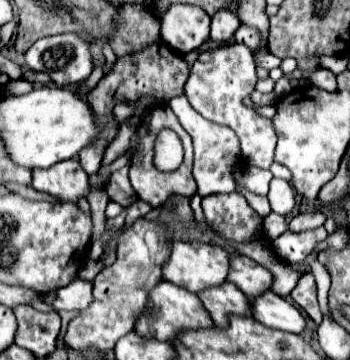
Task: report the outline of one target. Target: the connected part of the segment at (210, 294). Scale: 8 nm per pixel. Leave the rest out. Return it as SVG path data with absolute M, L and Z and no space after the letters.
M224 281L222 285L216 287L208 287L196 295L204 303L204 309L218 327L228 325L228 313L242 313L242 315L248 313L246 295L230 281Z

